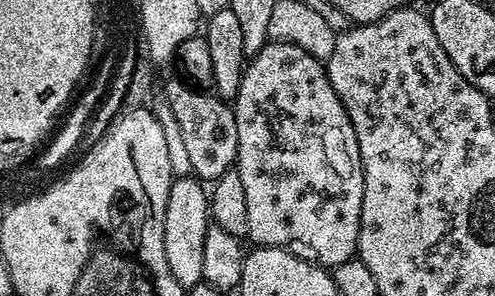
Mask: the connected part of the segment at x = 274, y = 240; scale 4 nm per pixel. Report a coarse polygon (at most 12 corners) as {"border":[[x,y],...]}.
{"border":[[266,42],[232,103],[248,241],[357,252],[359,140],[325,62]]}

